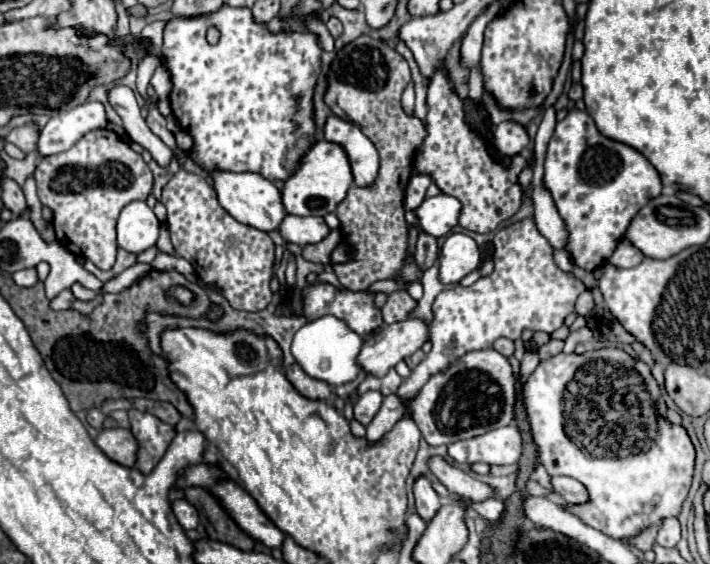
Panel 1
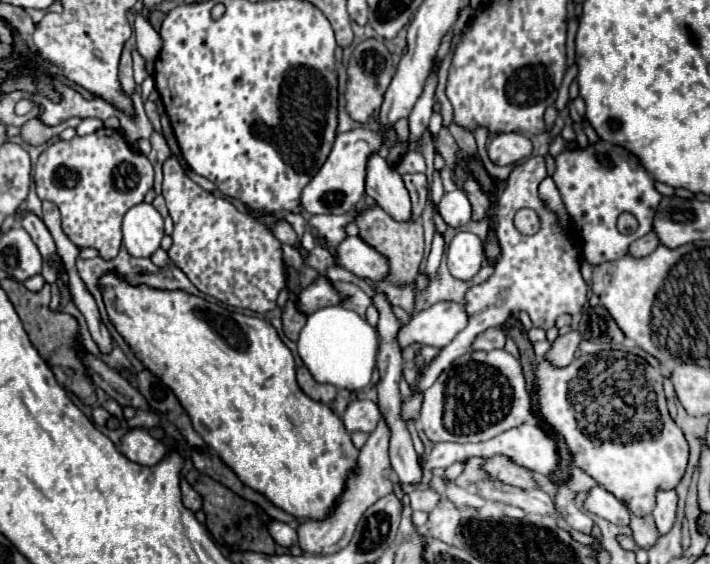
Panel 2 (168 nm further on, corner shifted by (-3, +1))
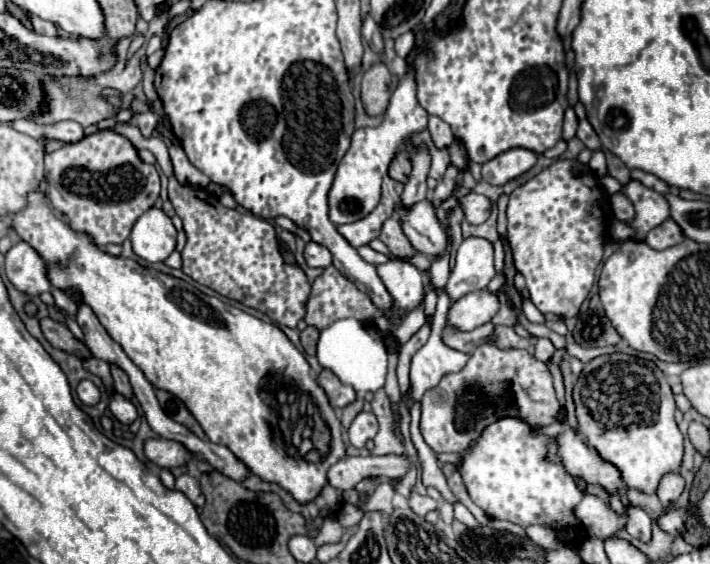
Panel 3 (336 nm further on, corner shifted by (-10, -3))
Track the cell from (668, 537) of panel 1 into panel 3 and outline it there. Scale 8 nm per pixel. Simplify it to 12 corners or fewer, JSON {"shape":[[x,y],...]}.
{"shape":[[680,473],[660,479],[658,497],[664,507],[676,503],[684,491]]}

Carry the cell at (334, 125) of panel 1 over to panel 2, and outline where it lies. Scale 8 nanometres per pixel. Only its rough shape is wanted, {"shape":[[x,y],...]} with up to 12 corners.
{"shape":[[379,153],[367,161],[365,195],[409,221],[409,191]]}

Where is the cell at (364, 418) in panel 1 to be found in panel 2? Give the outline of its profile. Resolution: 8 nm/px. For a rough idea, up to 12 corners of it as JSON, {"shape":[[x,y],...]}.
{"shape":[[351,401],[343,415],[349,433],[371,433],[381,419],[377,403]]}

